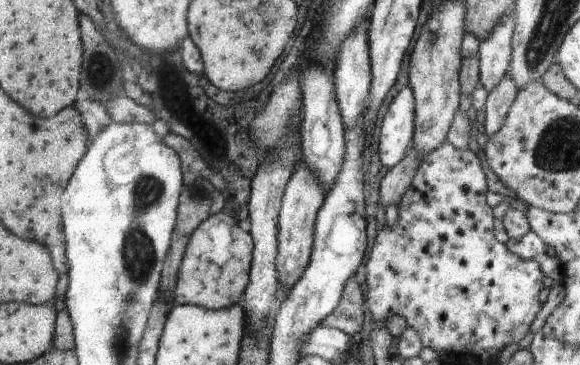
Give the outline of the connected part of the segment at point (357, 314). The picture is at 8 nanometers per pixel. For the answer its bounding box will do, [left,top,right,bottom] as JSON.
[320,276,366,340]

